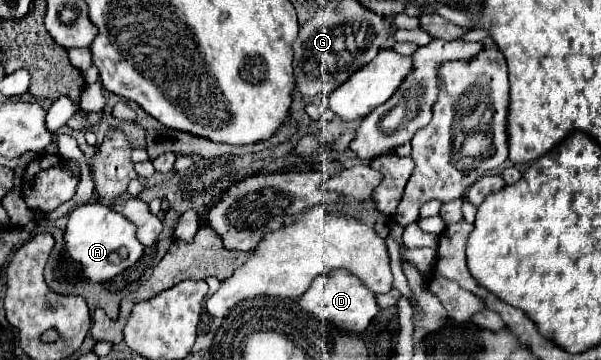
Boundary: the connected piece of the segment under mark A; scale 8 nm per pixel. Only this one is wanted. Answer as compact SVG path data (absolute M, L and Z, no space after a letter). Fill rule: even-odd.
M88 203L76 207L64 231L64 249L60 267L56 267L54 277L56 281L90 281L90 283L104 283L122 273L124 269L132 267L142 257L142 243L136 239L136 227L124 217L112 211L110 207ZM74 265L74 267L70 267Z

